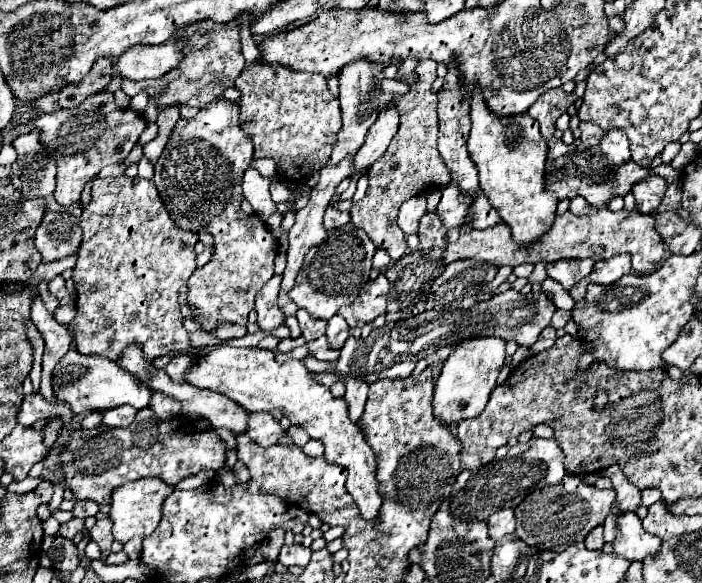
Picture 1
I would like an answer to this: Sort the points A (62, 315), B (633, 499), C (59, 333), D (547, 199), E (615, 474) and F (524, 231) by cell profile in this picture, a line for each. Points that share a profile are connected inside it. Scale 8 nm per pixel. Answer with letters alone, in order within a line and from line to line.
A
B E
C
D F

